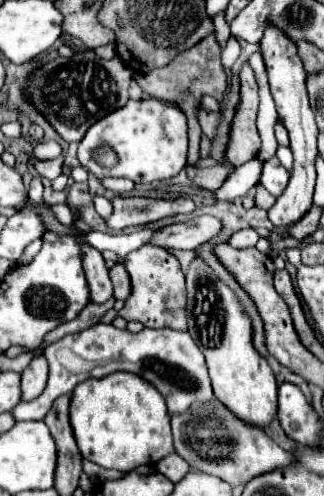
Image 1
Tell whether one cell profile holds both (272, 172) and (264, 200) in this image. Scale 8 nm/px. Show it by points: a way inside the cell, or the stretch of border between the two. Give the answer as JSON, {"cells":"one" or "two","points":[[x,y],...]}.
{"cells":"two","points":[[260,183],[262,184],[263,189],[267,190],[269,193],[271,193],[271,195],[273,195],[273,197],[277,198]]}

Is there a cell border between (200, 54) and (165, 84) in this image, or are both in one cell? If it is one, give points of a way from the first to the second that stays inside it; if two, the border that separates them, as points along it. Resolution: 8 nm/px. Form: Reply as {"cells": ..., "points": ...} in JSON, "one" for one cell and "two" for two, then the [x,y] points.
{"cells":"one","points":[[178,69]]}

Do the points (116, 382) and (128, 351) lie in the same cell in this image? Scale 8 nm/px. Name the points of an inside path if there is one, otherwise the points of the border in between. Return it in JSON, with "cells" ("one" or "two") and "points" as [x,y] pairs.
{"cells":"two","points":[[72,394],[75,387],[87,379],[101,378],[105,377],[105,375],[121,371],[136,373],[148,379],[157,387],[165,398],[171,416]]}

